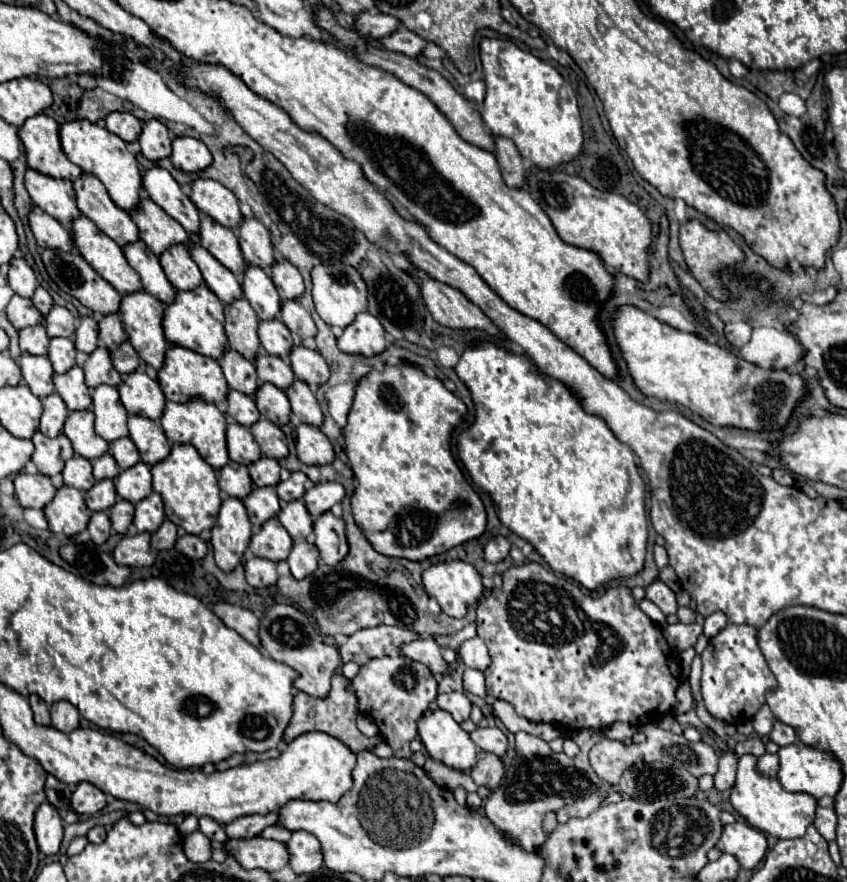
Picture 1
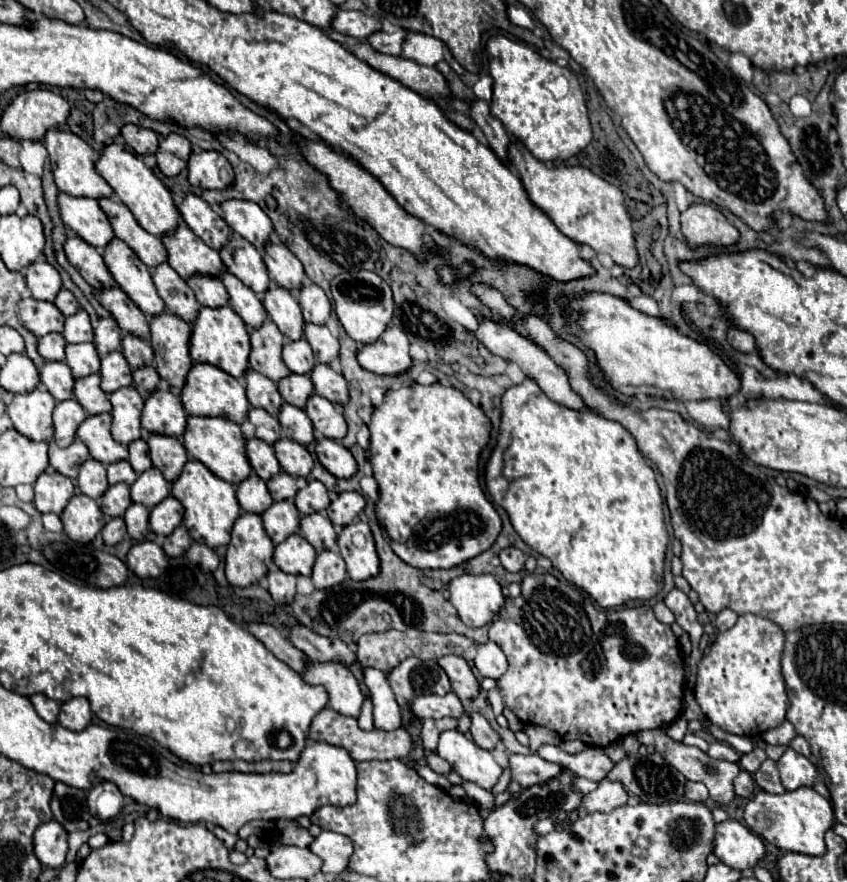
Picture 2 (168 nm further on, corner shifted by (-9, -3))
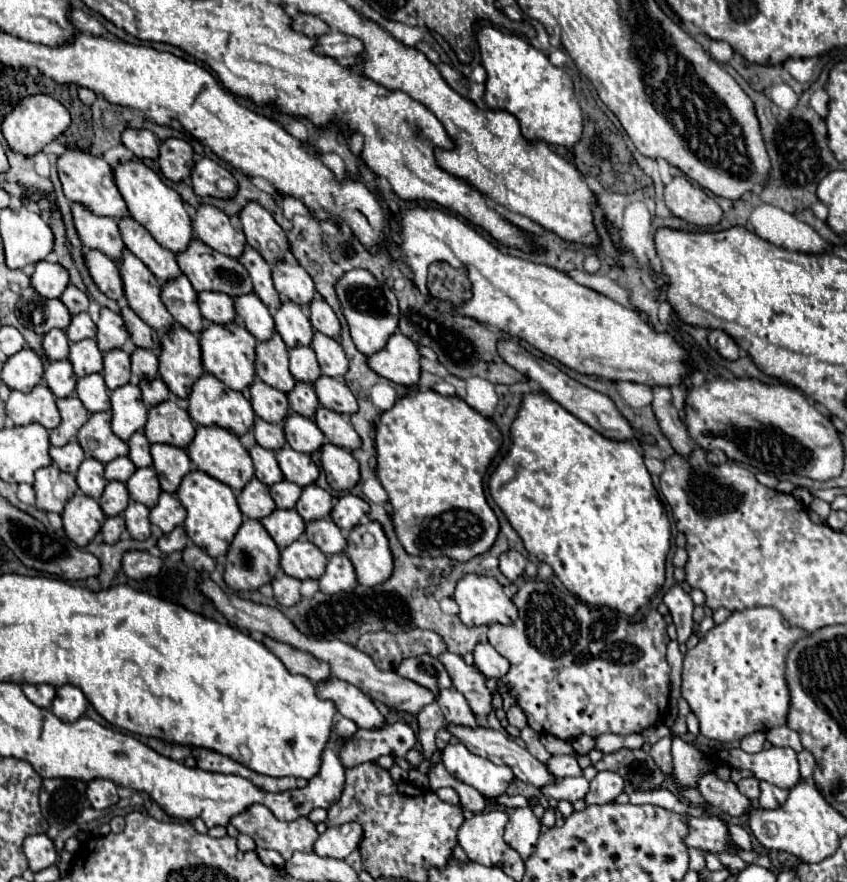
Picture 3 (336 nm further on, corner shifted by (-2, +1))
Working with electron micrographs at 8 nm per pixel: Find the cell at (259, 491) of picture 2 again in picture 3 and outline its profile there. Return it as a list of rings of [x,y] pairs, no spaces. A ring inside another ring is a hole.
[[[255,477],[239,491],[237,503],[241,513],[251,519],[263,519],[275,509],[275,503],[269,495],[269,487],[265,487],[265,483]]]

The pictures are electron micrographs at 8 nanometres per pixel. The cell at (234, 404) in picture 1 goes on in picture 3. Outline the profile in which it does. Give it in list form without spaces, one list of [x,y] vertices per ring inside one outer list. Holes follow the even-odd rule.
[[[255,419],[255,425],[253,425],[253,435],[257,439],[257,443],[265,449],[271,449],[271,451],[277,451],[285,445],[285,435],[283,431],[279,429],[277,423],[267,423],[263,419]]]

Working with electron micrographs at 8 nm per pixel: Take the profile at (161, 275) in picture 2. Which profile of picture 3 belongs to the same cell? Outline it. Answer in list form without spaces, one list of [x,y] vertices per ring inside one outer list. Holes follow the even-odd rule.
[[[185,275],[163,283],[161,301],[181,327],[189,329],[191,333],[199,333],[203,329],[203,317],[197,307],[197,291]]]

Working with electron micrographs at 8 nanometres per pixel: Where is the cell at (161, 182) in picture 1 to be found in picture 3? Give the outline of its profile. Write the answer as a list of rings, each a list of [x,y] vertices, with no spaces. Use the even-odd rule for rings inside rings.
[[[213,205],[197,207],[193,231],[205,245],[229,257],[239,257],[245,247],[243,231],[239,227],[233,227],[231,219]]]

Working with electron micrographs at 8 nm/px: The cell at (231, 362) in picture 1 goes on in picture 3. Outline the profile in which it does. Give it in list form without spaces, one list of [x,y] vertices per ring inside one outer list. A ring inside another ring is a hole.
[[[255,379],[249,387],[249,401],[257,417],[269,423],[281,423],[289,411],[287,395],[259,379]]]

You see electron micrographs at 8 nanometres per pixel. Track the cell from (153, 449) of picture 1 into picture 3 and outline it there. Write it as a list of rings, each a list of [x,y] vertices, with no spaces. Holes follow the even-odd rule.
[[[153,443],[151,457],[153,457],[153,467],[157,471],[161,489],[167,493],[175,493],[183,475],[191,471],[191,459],[187,451],[167,443]]]

